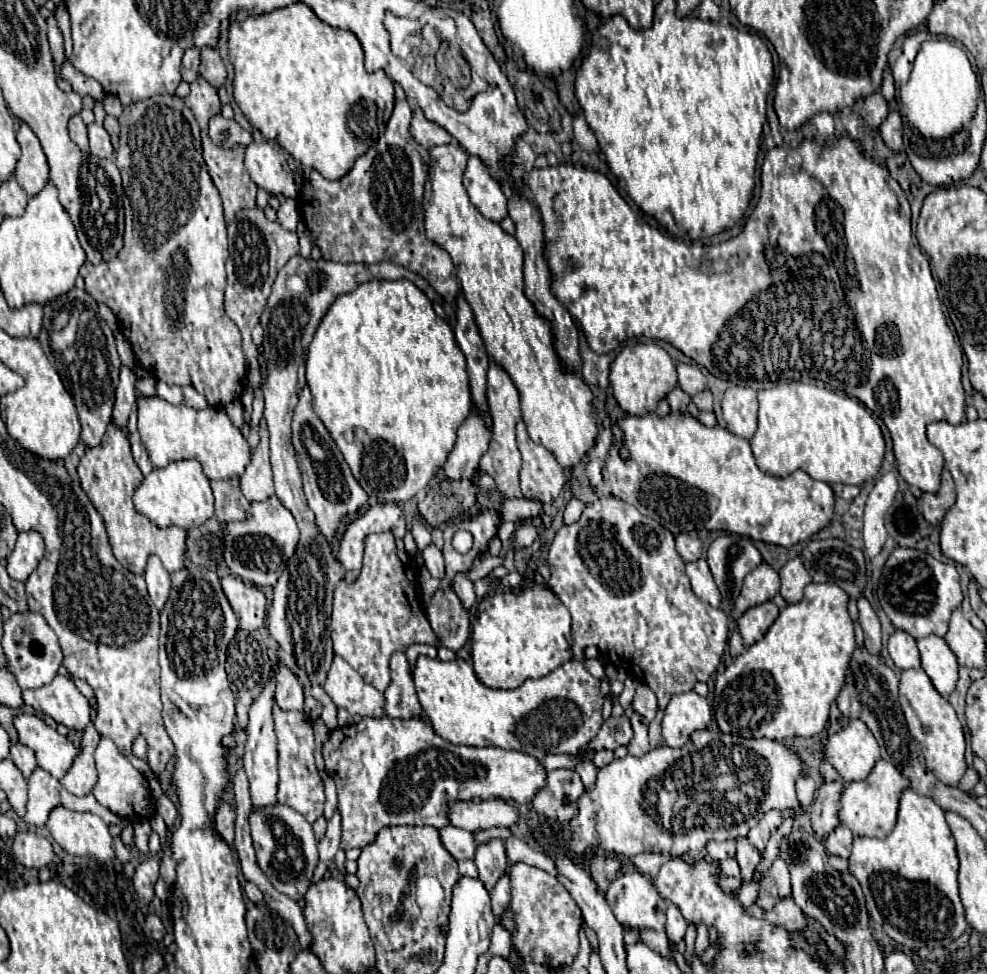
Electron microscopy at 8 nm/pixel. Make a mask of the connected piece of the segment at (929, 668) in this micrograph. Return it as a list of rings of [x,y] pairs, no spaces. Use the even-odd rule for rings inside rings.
[[[927,635],[917,641],[921,653],[921,667],[929,675],[939,695],[947,697],[957,683],[957,659],[949,651],[943,637]]]

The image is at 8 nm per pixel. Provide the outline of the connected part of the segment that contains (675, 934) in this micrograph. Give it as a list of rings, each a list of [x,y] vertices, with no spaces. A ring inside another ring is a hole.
[[[669,905],[667,909],[667,925],[665,925],[665,933],[669,937],[671,943],[679,943],[685,935],[685,929],[687,929],[687,923],[683,919],[683,915],[679,913],[679,909],[675,905]]]

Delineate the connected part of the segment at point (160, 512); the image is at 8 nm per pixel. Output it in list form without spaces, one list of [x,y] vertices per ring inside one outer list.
[[[195,459],[173,461],[163,469],[153,469],[137,489],[137,499],[133,499],[135,509],[147,515],[157,527],[177,525],[181,529],[191,529],[203,525],[213,517],[213,493],[207,475],[203,475],[201,463]]]

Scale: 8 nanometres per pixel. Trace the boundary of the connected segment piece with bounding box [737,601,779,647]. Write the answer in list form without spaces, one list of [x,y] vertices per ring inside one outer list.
[[[767,601],[767,603],[761,603],[761,605],[747,609],[737,619],[737,627],[739,627],[739,633],[743,637],[743,643],[749,647],[755,641],[759,641],[767,633],[767,629],[773,625],[777,615],[779,615],[779,607],[773,601]]]

